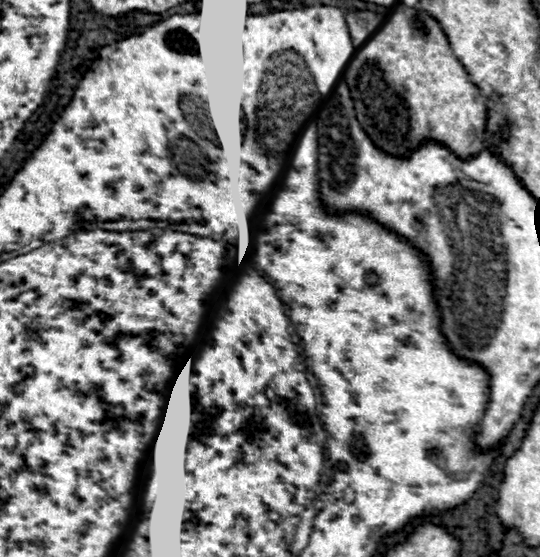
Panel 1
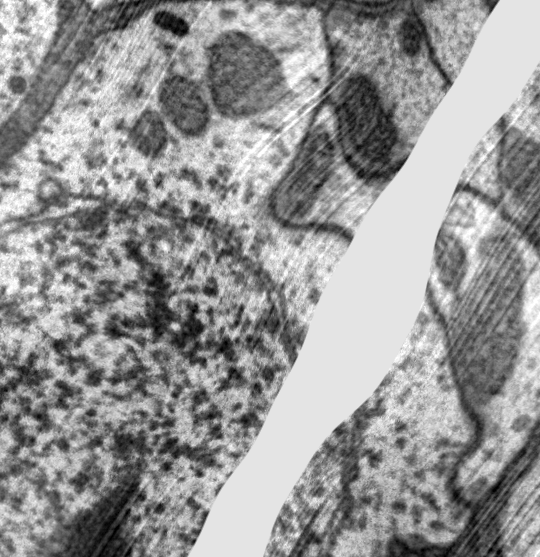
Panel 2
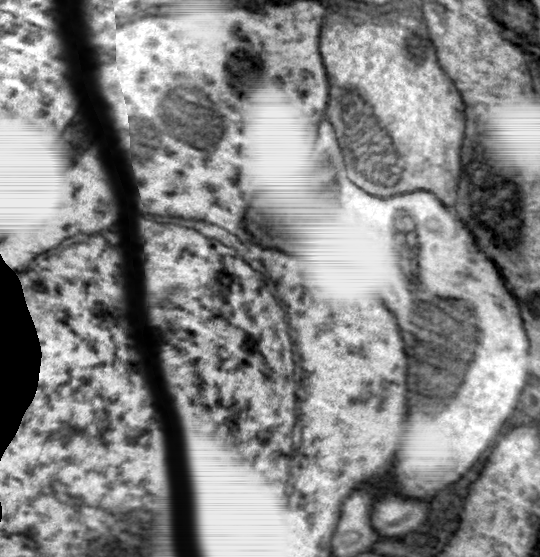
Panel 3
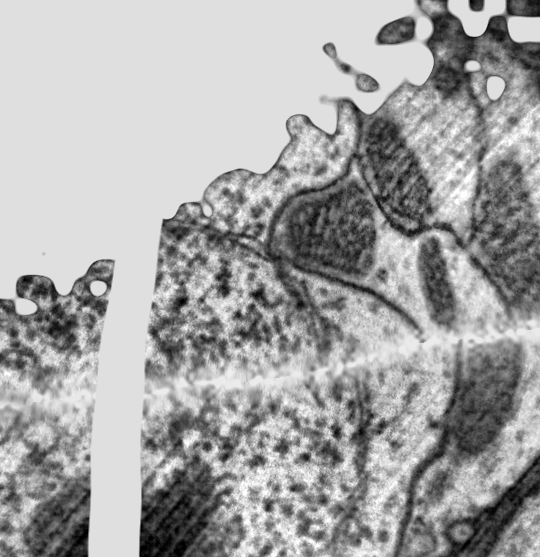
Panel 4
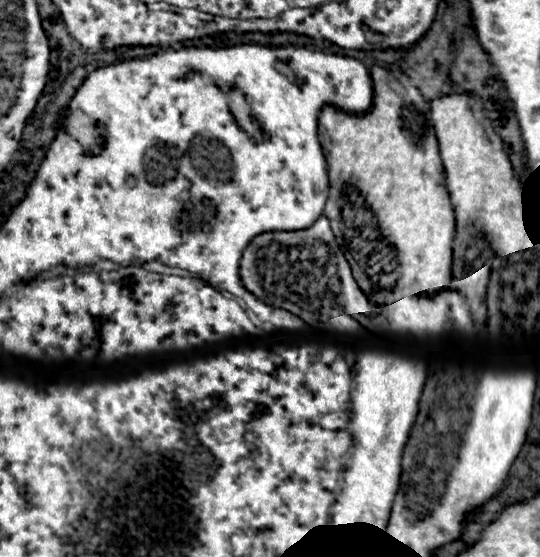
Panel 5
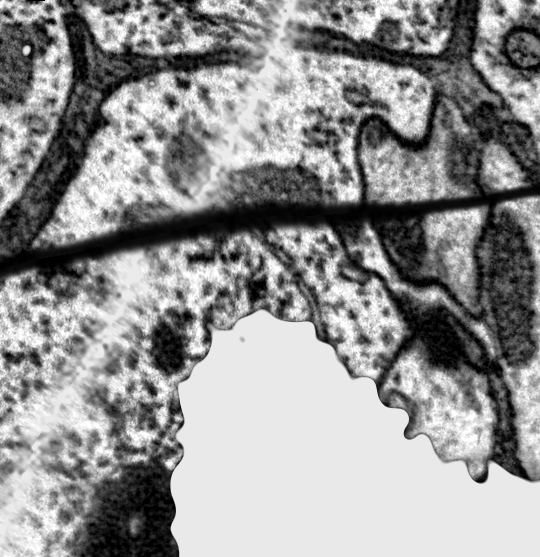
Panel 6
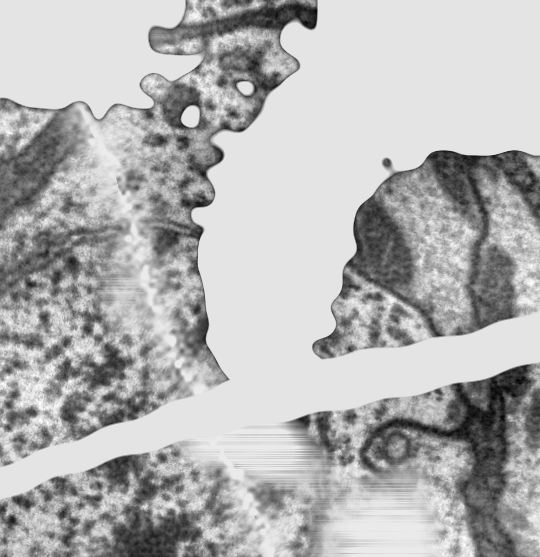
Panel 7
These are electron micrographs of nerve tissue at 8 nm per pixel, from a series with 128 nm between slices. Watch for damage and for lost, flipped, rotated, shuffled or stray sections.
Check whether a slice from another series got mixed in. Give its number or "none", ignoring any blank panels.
none

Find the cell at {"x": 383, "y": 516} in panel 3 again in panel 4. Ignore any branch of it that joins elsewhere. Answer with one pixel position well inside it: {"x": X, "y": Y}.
{"x": 462, "y": 533}

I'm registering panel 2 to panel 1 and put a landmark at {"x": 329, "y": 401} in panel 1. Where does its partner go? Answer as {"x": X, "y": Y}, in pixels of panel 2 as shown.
{"x": 368, "y": 428}

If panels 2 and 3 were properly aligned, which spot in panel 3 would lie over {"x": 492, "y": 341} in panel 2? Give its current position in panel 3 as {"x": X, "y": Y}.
{"x": 451, "y": 313}

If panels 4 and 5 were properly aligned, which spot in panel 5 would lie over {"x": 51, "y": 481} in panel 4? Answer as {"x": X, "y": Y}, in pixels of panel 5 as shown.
{"x": 84, "y": 436}

